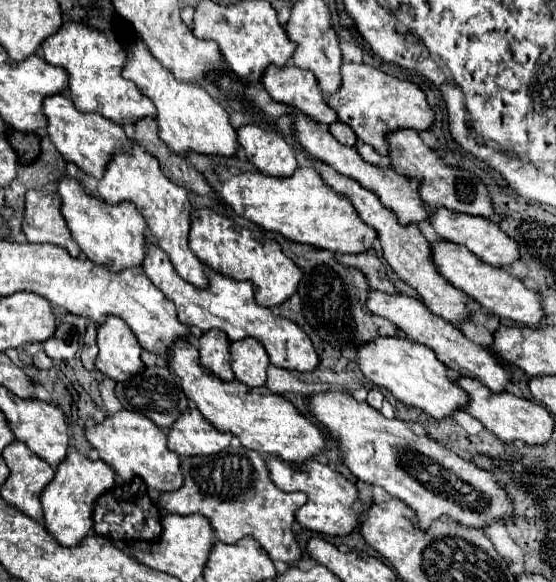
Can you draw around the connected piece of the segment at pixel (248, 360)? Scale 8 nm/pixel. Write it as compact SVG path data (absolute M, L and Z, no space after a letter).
M255 339L231 343L231 365L237 381L247 387L261 387L267 381L269 357Z

